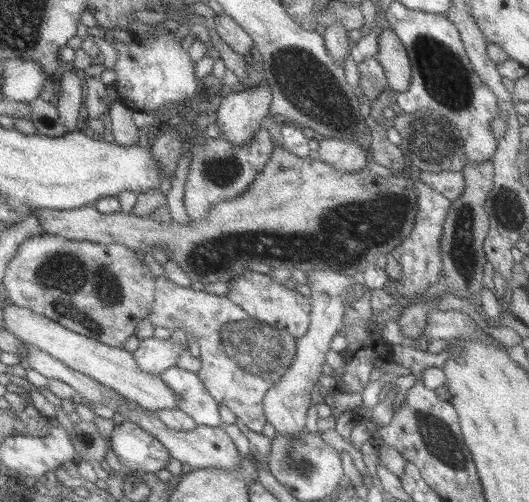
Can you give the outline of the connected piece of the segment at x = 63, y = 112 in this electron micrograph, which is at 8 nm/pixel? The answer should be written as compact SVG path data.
M70 66L64 67L57 76L59 77L58 87L56 88L57 114L67 132L74 131L76 117L79 114L78 107L82 105L80 80Z

